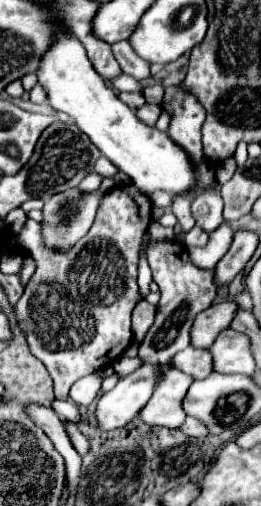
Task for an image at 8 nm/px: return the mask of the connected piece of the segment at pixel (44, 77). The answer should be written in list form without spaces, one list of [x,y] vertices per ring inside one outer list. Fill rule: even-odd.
[[[53,20],[53,44],[43,54],[35,74],[39,86],[43,86],[47,92],[49,106],[57,112],[69,114],[99,148],[99,152],[121,172],[125,172],[147,196],[155,190],[165,190],[177,196],[189,192],[195,184],[199,190],[203,190],[213,180],[215,168],[211,168],[207,162],[195,168],[187,154],[167,134],[145,126],[135,112],[115,96],[105,80],[93,70],[85,48],[79,40],[75,40],[75,36],[71,36],[65,22]]]

